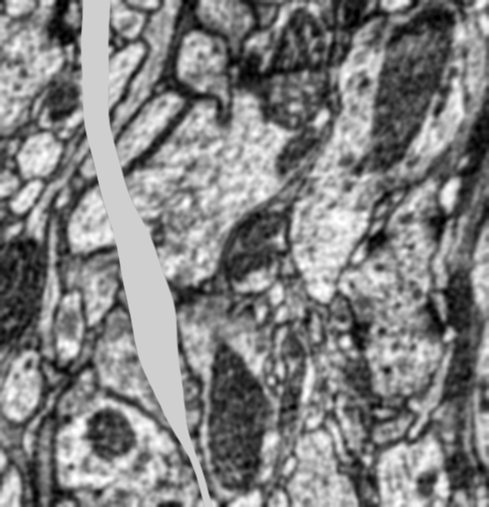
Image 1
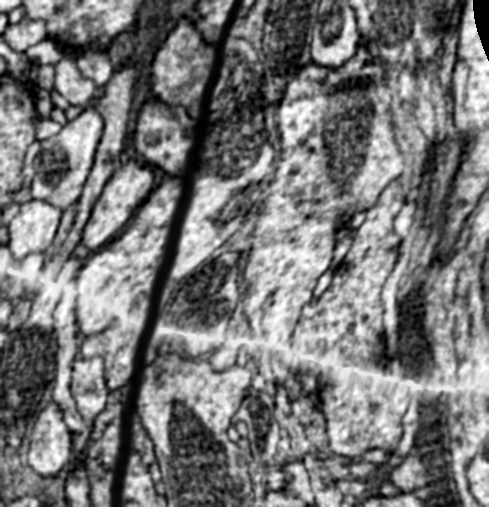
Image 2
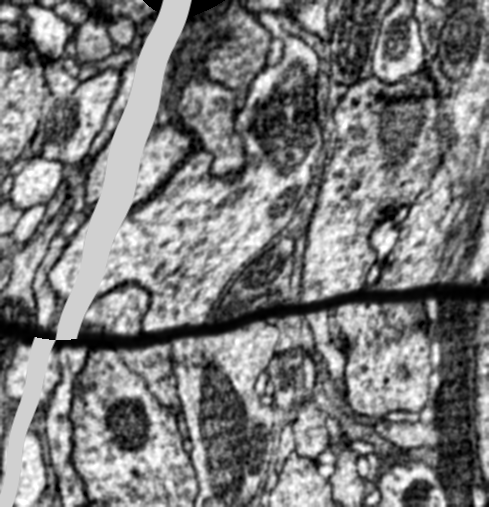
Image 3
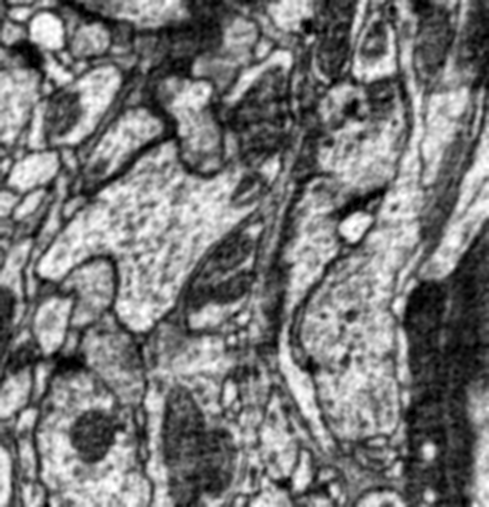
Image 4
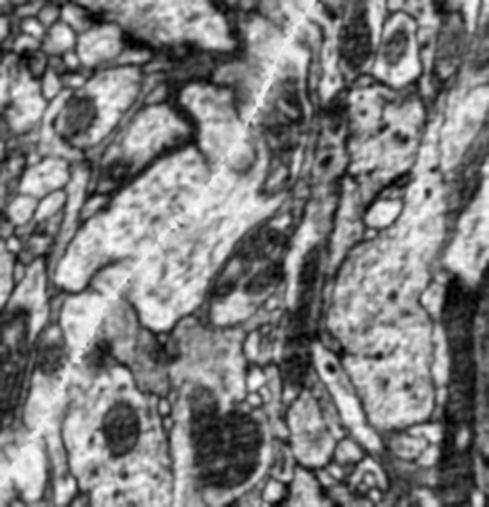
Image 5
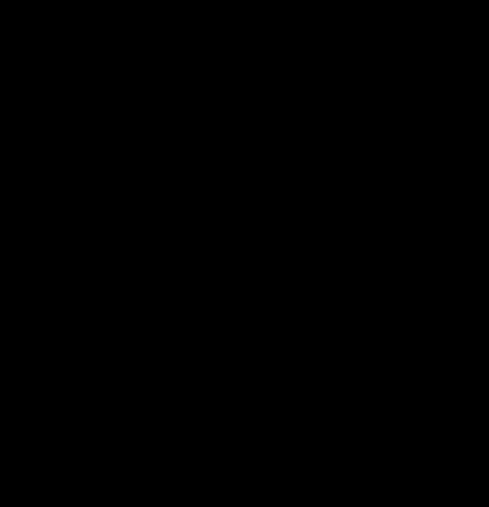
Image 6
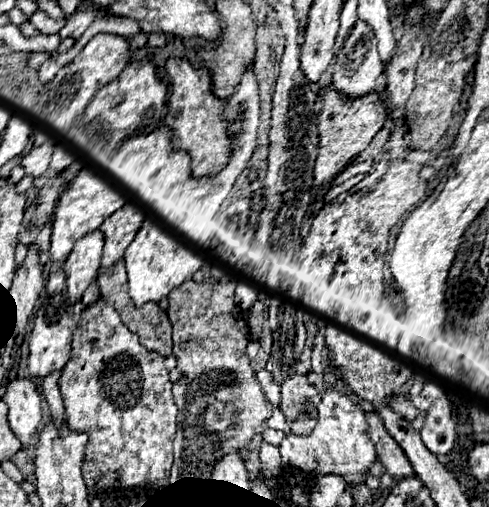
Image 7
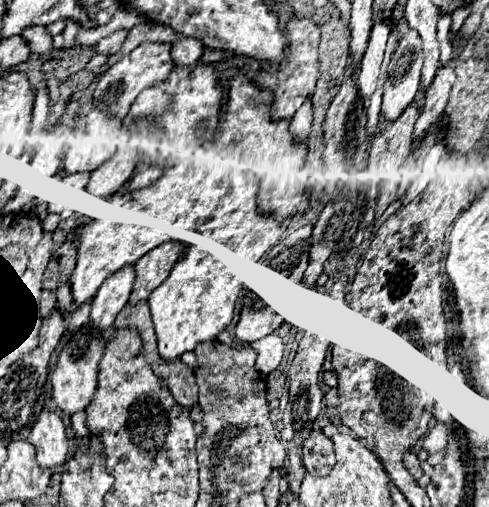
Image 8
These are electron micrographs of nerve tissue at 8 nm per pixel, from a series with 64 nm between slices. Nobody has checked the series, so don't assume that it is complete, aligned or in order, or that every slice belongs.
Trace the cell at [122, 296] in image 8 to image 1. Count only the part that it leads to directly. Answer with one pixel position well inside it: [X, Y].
[69, 330]

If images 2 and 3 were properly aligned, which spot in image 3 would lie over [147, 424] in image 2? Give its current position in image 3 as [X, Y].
[176, 382]

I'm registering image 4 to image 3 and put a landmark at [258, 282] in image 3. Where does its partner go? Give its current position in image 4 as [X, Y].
[223, 265]

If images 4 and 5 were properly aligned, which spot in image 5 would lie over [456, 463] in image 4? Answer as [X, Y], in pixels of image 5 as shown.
[487, 449]

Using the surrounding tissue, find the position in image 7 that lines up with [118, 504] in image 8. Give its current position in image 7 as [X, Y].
[93, 454]

